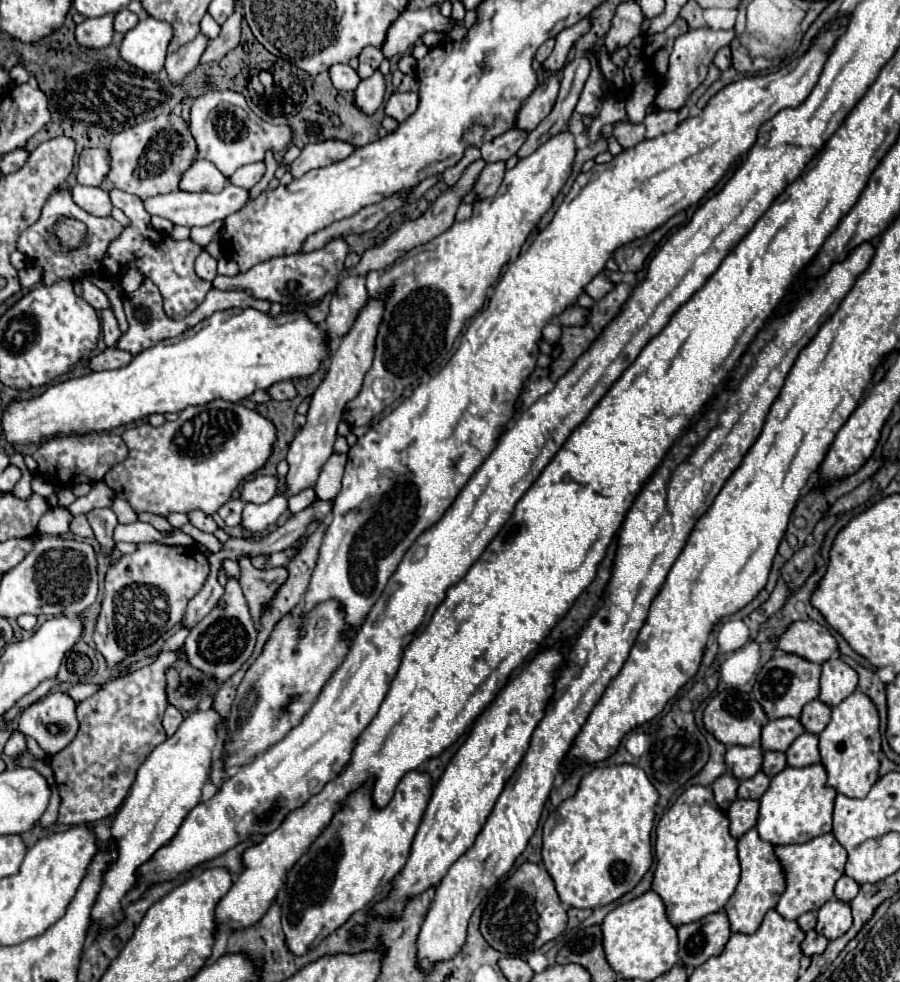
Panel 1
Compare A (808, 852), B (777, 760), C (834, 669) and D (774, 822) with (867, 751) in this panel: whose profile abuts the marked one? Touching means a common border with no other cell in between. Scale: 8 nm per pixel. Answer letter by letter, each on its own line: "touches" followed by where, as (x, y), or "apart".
A: apart
B: apart
C: touches (844, 699)
D: touches (827, 779)

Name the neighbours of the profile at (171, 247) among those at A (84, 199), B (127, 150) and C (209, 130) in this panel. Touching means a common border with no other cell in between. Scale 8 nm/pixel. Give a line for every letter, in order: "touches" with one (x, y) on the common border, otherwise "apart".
A: touches (109, 197)
B: touches (126, 191)
C: apart

